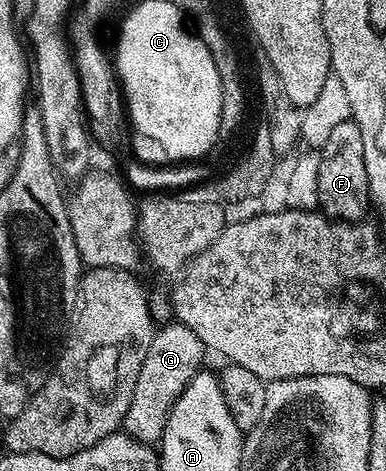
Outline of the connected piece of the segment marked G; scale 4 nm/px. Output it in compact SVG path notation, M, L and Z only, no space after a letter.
M176 322L169 323L161 326L166 328L158 327L154 331L151 346L147 346L147 358L143 358L143 366L139 366L139 378L135 378L131 406L127 406L123 425L125 435L134 436L139 442L150 446L160 441L171 406L179 398L190 378L202 367L203 349L199 338L195 338L195 334L187 330L187 326Z

